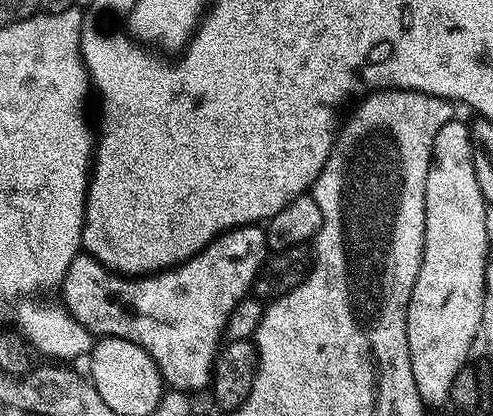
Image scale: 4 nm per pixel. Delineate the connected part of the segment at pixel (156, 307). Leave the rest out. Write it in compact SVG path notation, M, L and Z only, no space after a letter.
M256 223L254 225L242 225L236 229L228 229L226 233L215 237L206 245L204 249L195 257L190 257L187 261L182 261L180 265L175 266L174 269L168 269L162 273L153 273L150 275L140 275L137 277L129 277L126 275L113 275L110 269L100 263L94 255L81 251L73 259L73 263L69 263L69 271L65 271L63 276L63 283L61 286L61 304L66 309L68 315L73 319L77 319L77 323L81 323L81 327L85 327L92 335L102 334L105 337L120 337L129 343L137 343L137 347L145 350L150 357L155 361L155 366L159 369L159 374L163 377L164 386L172 389L179 389L183 393L194 394L196 391L203 391L211 384L211 374L215 367L215 356L219 354L221 342L225 337L225 330L227 328L227 320L233 311L233 307L238 301L242 301L244 297L252 292L255 280L259 277L259 272L263 270L263 263L269 256L267 248L267 230L262 224Z

